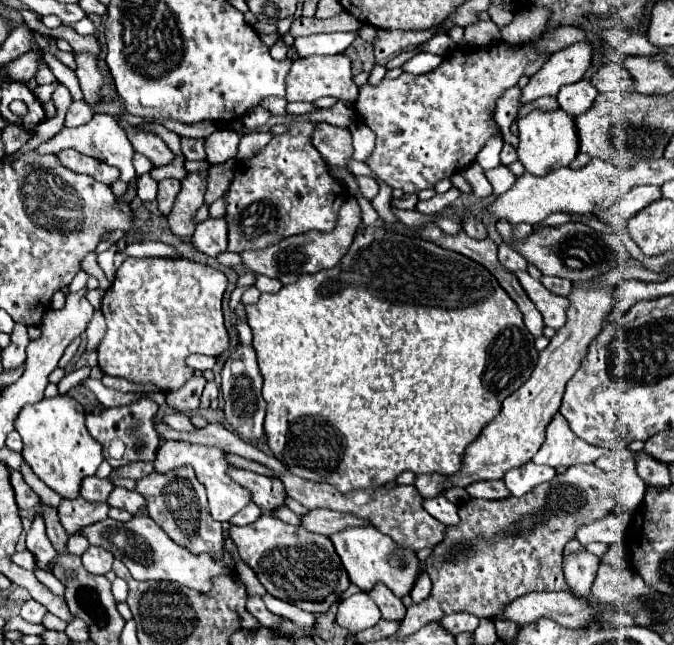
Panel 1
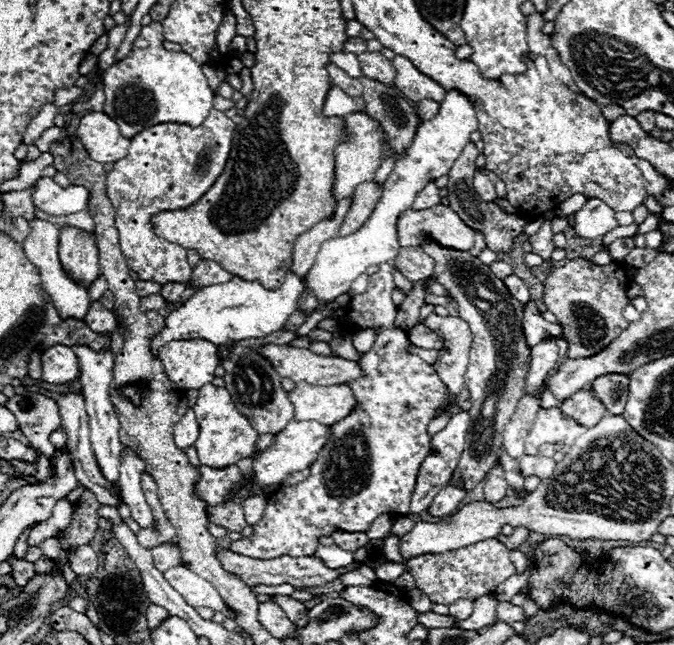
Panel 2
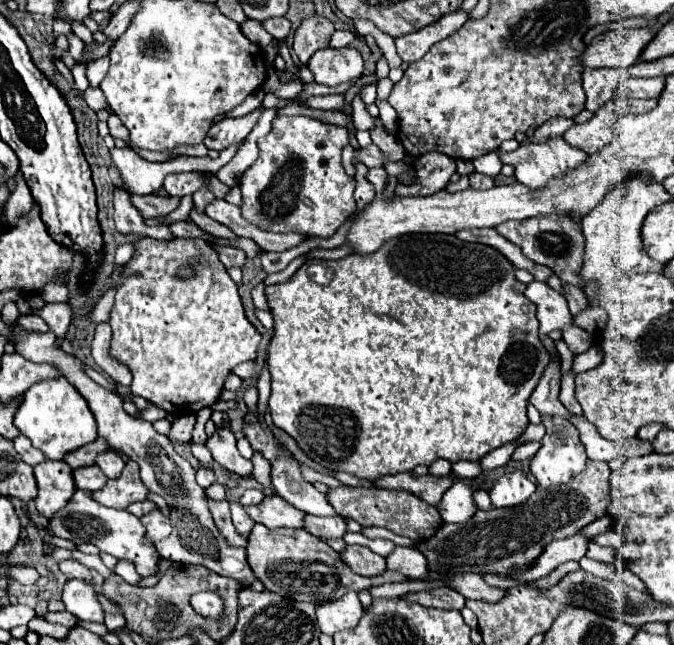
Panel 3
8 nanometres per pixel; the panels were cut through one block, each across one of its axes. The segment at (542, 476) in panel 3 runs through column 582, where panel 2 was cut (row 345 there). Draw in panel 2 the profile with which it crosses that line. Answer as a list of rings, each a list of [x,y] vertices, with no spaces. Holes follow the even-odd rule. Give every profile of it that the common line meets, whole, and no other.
[[[432,312],[428,318],[424,318],[424,326],[442,334],[444,344],[448,348],[448,352],[440,352],[440,358],[434,368],[438,376],[442,376],[442,382],[448,384],[452,392],[450,402],[454,402],[454,396],[466,386],[464,372],[468,366],[468,348],[472,344],[468,324],[462,322],[462,318],[458,316],[438,316]]]

